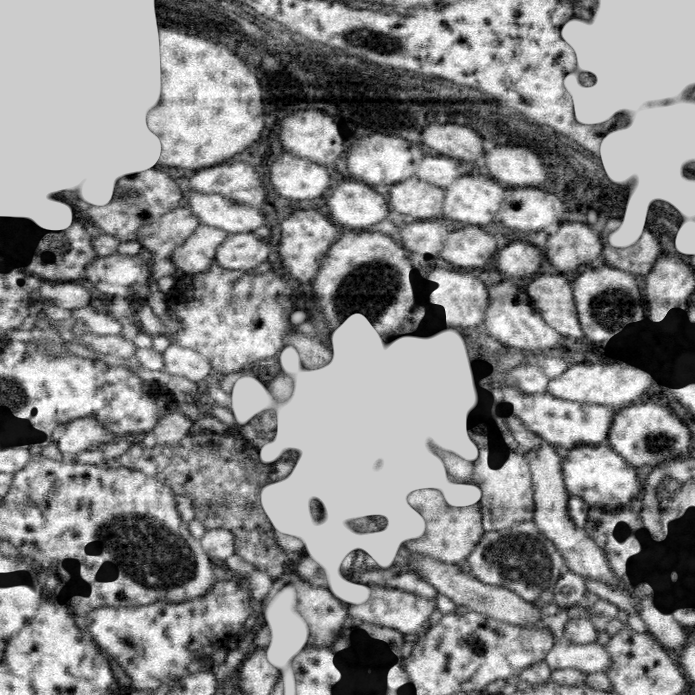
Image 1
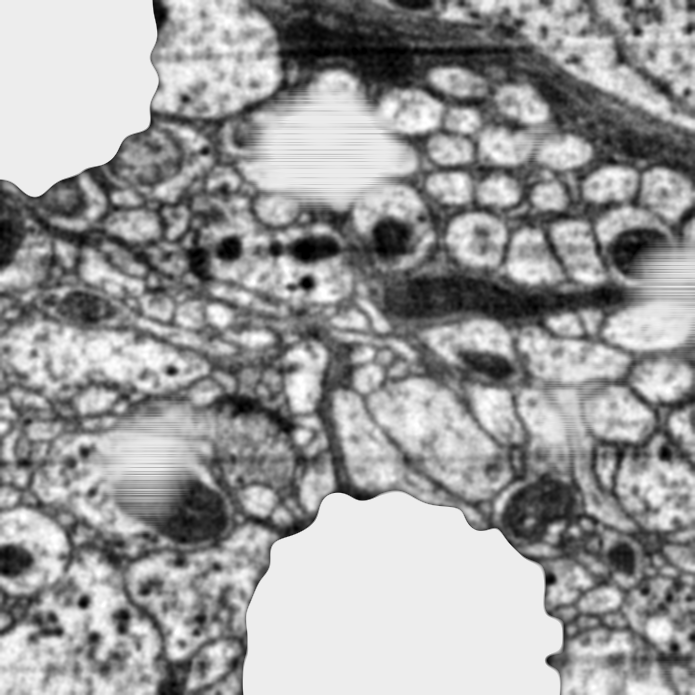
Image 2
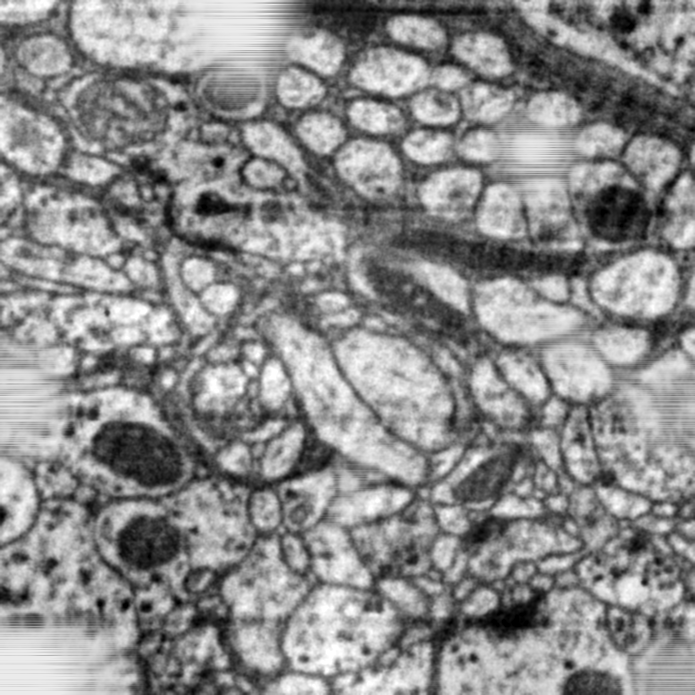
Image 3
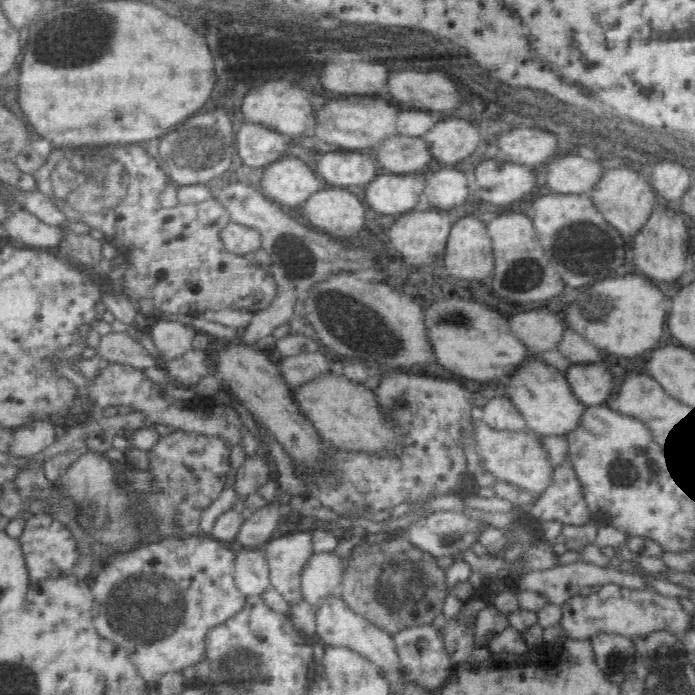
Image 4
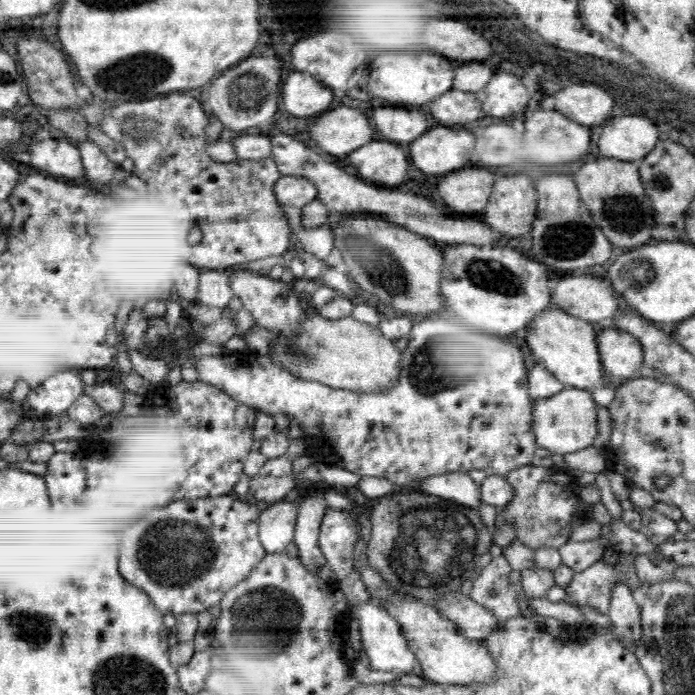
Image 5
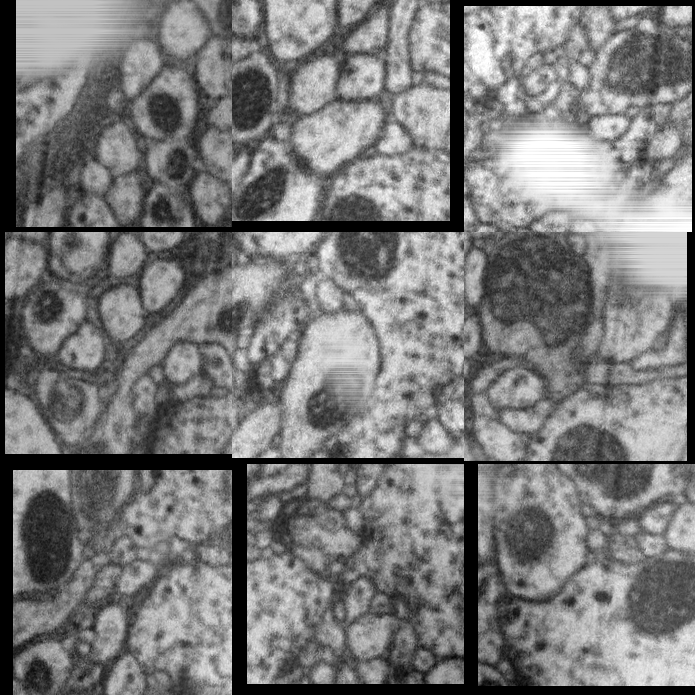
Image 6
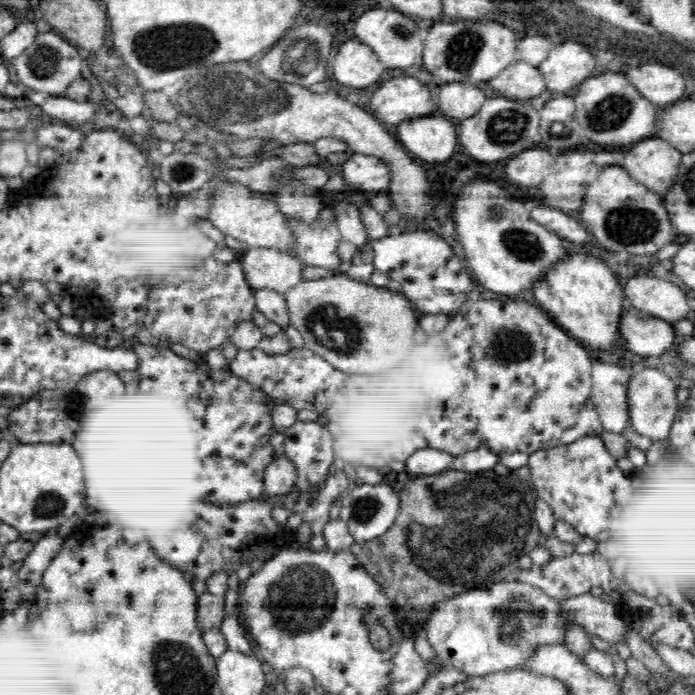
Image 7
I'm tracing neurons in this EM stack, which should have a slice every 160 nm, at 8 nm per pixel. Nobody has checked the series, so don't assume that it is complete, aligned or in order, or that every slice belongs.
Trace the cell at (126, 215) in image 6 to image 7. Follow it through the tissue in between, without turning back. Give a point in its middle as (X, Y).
(521, 81)

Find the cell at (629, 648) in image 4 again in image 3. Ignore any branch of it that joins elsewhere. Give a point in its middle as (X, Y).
(631, 631)

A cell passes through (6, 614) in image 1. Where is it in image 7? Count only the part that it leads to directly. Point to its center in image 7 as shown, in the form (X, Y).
(40, 485)

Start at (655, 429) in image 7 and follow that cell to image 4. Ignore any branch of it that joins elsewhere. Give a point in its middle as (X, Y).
(520, 459)

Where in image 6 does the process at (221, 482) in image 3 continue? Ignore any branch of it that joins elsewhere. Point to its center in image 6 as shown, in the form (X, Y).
(542, 536)

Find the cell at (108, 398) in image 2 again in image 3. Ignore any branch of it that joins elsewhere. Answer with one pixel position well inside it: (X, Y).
(61, 362)

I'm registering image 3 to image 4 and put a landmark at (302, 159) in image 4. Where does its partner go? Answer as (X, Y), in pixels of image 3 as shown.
(335, 92)

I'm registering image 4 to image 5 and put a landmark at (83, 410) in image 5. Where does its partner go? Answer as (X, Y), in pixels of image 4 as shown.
(46, 458)

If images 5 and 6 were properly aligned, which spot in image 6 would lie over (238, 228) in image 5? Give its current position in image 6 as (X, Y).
(219, 430)

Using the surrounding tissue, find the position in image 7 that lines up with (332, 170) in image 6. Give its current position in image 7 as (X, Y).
(564, 329)

